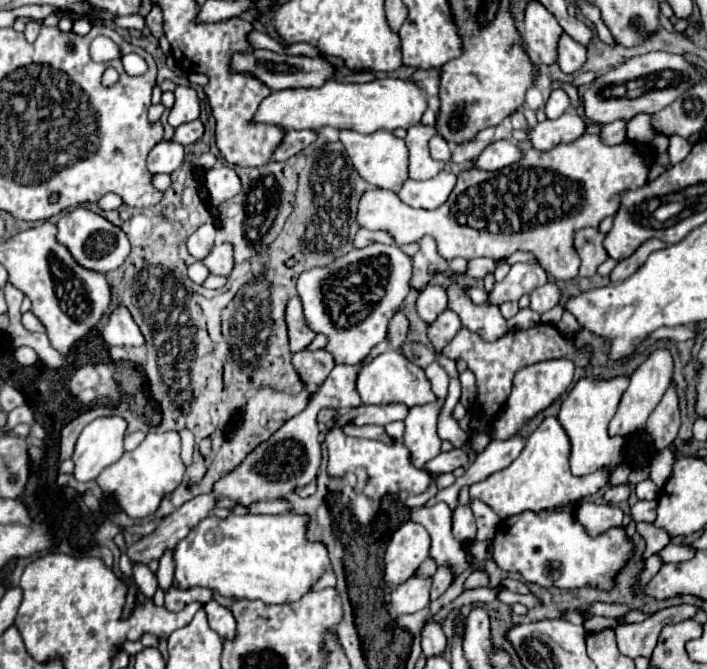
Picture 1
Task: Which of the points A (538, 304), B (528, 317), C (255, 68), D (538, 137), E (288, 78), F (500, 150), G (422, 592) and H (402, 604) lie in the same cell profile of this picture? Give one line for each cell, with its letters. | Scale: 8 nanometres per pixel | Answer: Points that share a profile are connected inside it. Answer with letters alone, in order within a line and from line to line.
A
B
C E
D
F
G H

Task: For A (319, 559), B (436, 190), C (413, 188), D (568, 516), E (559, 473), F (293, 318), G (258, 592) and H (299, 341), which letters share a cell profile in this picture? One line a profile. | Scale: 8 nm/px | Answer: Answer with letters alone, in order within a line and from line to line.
A G
B C
D
E
F H

